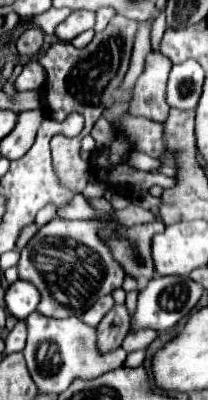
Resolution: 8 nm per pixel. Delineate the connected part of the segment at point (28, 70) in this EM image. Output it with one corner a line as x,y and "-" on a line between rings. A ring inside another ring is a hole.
32,62
32,64
26,64
20,72
20,76
16,78
16,86
24,92
24,90
38,90
42,88
46,80
46,72
44,68
38,64
38,62

